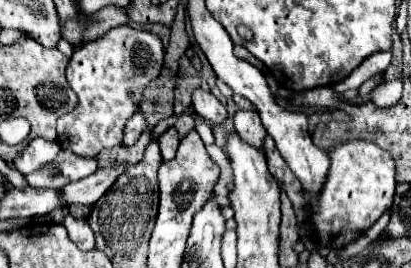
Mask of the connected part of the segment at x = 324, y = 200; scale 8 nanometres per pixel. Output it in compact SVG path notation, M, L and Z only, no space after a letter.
M369 141L341 143L329 151L331 169L317 201L309 199L311 227L317 231L321 245L341 249L353 243L365 229L369 229L393 203L395 195L395 161L391 155Z

